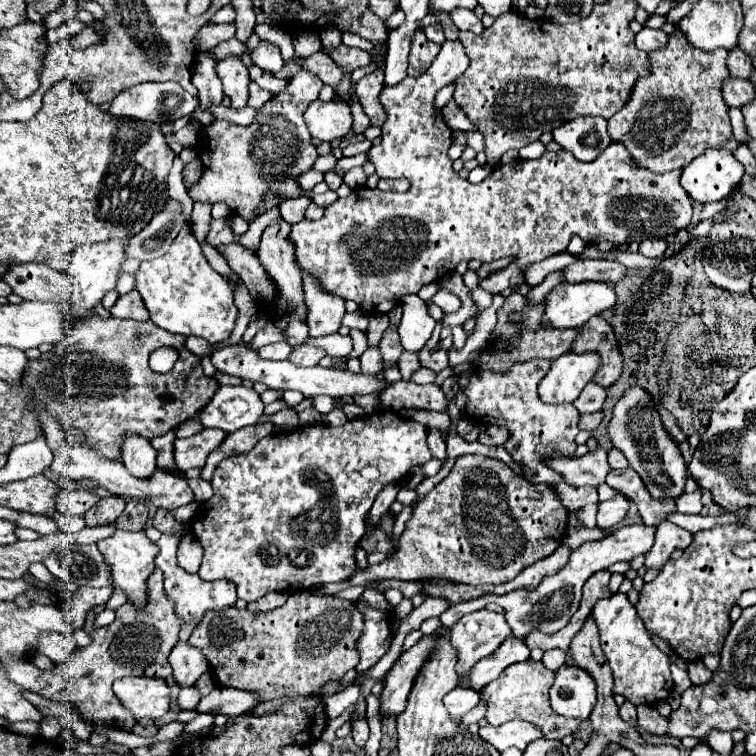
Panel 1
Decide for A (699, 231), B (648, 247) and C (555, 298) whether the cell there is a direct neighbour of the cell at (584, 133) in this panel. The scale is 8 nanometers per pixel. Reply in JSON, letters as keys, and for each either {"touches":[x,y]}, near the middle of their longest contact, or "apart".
{"A":"apart","B":"apart","C":"apart"}

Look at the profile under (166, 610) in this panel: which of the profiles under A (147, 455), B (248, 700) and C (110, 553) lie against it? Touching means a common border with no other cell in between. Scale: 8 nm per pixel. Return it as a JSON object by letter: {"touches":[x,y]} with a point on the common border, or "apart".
{"A":"apart","B":"apart","C":{"touches":[147,593]}}

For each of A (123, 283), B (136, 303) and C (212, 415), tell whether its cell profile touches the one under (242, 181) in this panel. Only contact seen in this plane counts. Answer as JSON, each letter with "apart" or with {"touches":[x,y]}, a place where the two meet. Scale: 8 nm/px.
{"A":"apart","B":"apart","C":"apart"}

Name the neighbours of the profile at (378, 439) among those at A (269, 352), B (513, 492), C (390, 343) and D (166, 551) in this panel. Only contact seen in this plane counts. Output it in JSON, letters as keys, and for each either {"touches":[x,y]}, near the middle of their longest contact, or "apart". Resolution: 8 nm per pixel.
{"A":"apart","B":{"touches":[335,582]},"C":"apart","D":{"touches":[220,579]}}

